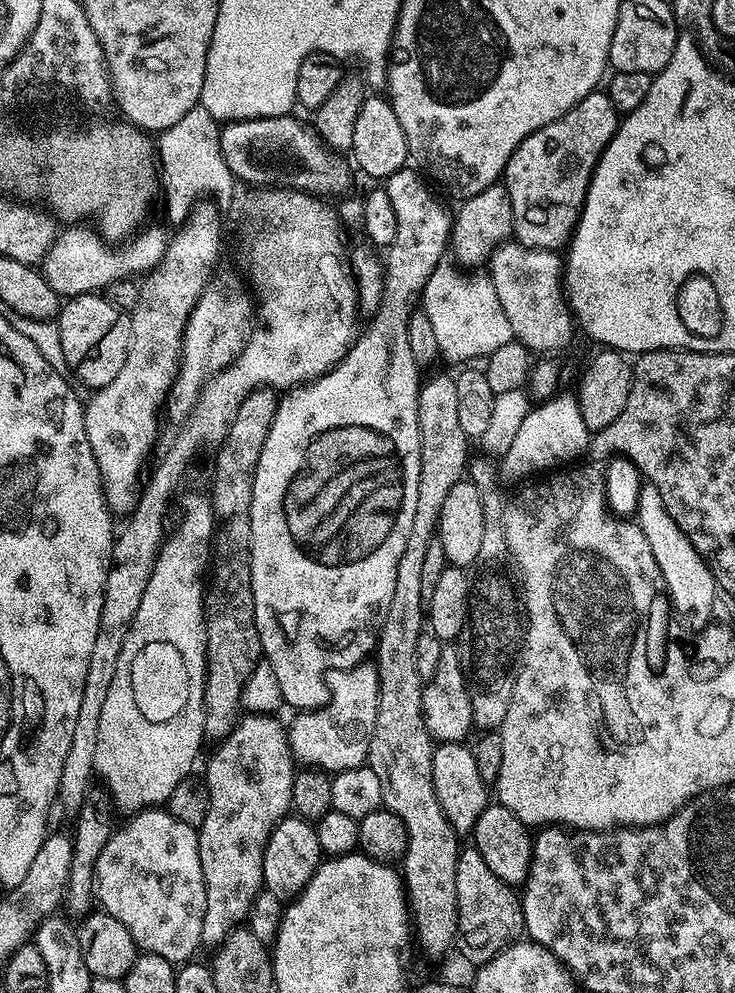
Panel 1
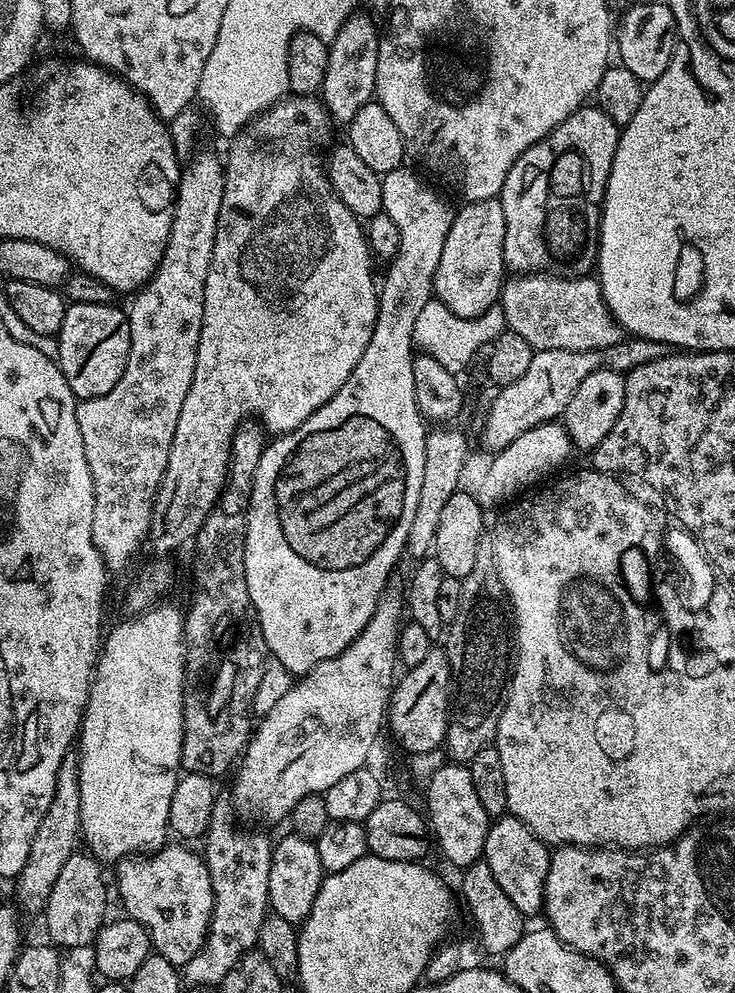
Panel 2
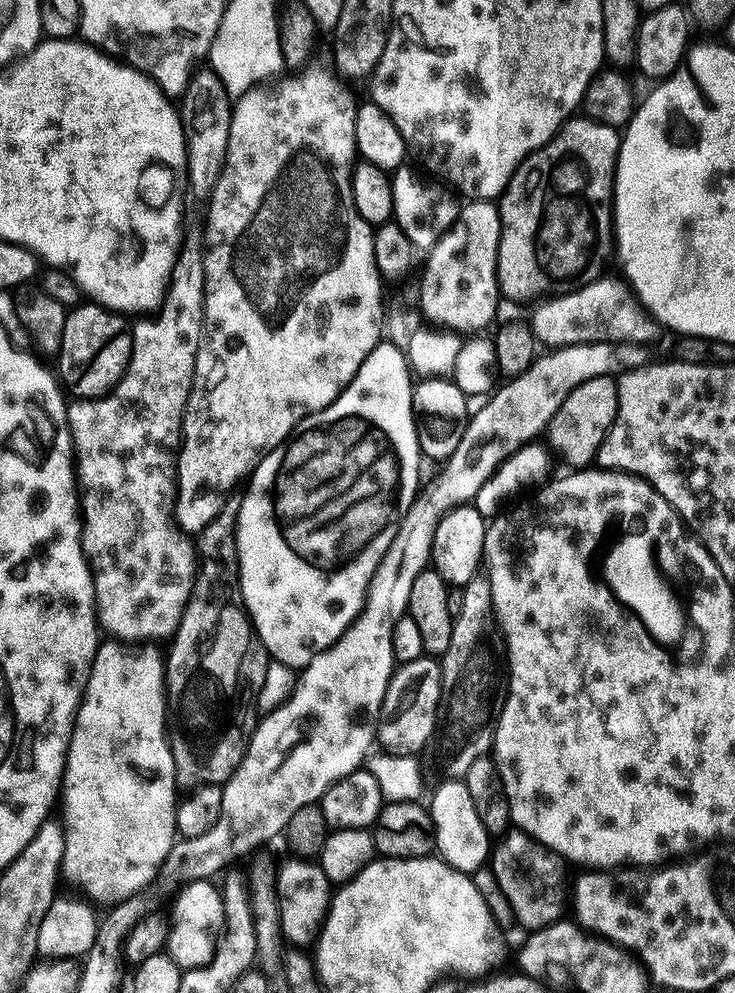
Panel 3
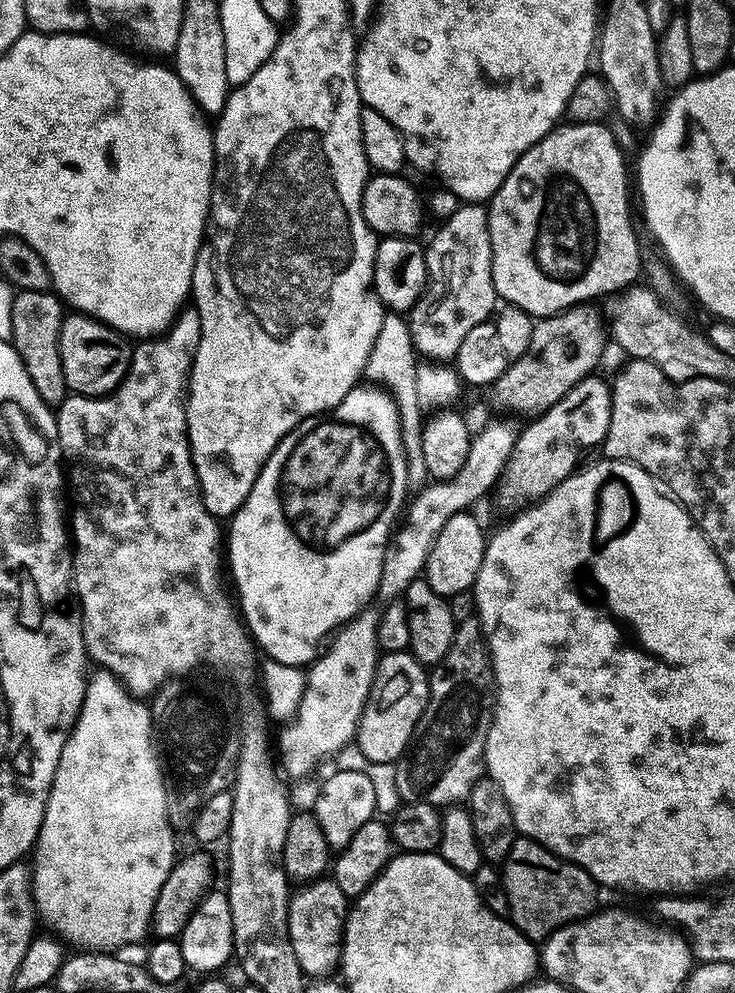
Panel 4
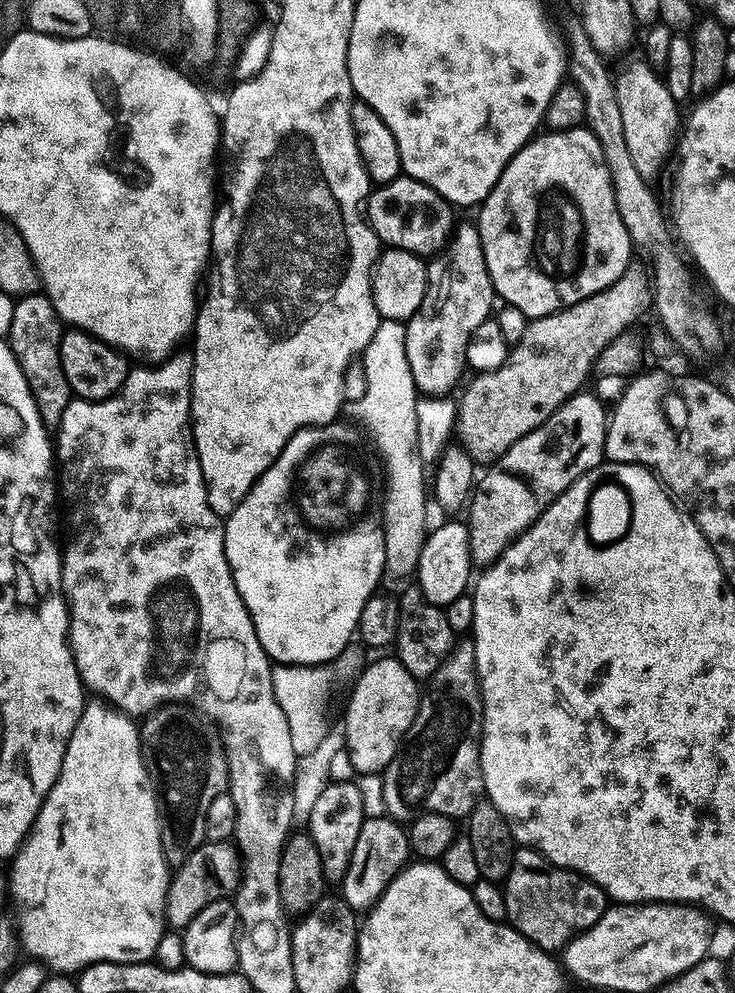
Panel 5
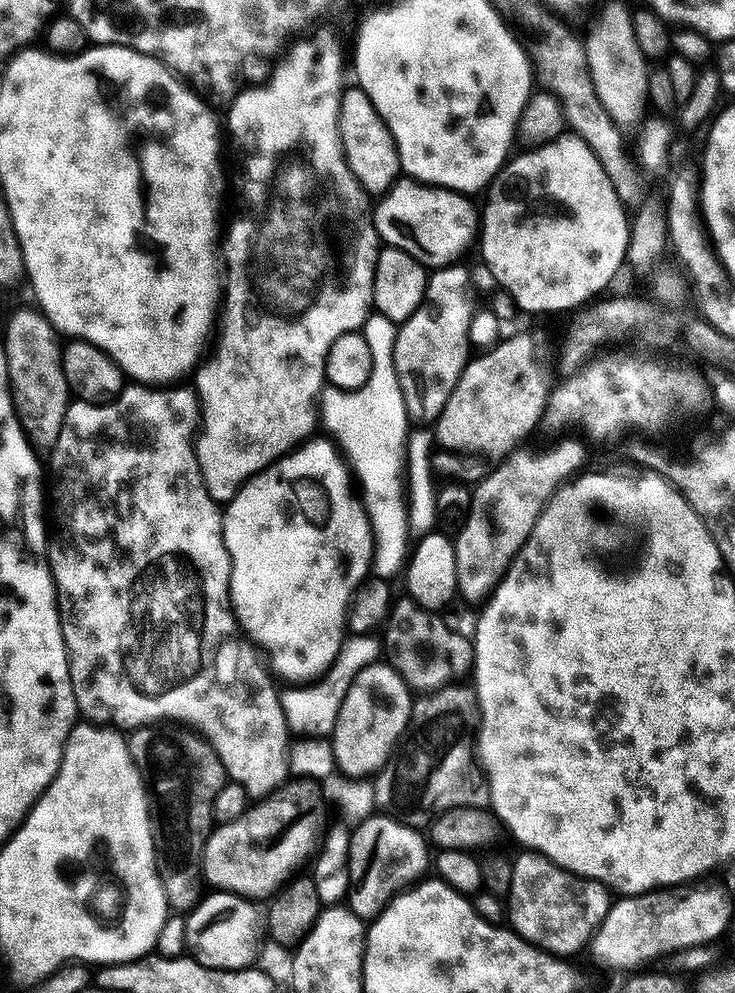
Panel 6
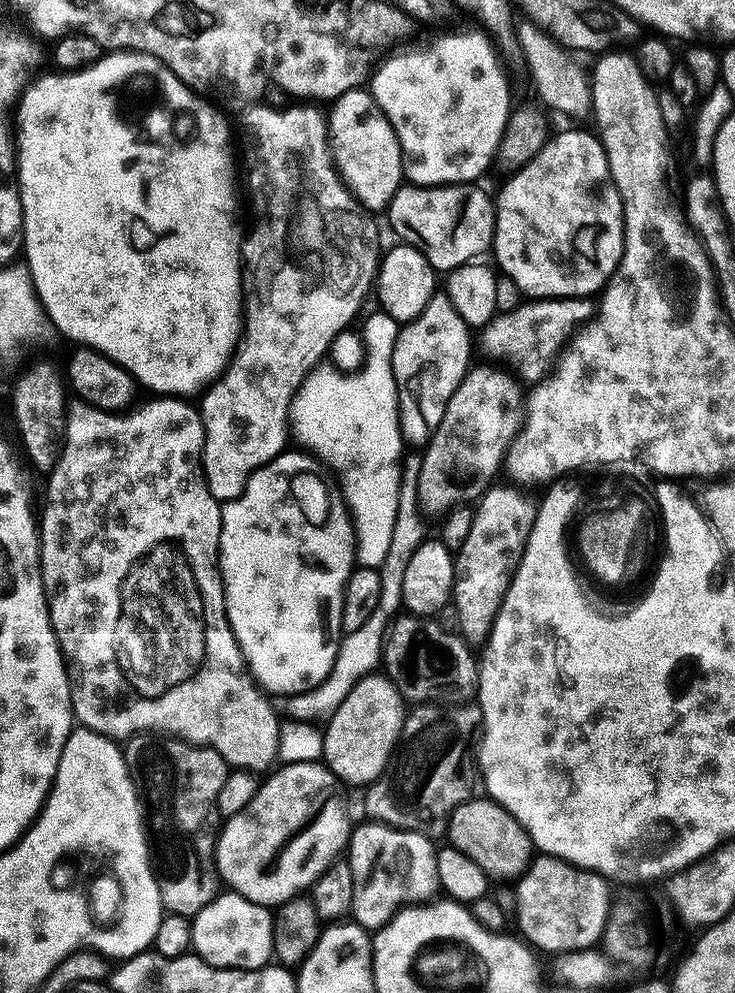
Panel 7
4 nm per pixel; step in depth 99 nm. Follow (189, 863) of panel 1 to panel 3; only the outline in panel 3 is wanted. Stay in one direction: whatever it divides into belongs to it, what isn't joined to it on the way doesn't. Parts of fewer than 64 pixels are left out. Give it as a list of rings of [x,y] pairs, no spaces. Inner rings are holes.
[[[191,880],[174,897],[176,906],[170,911],[167,955],[182,970],[206,966],[216,953],[216,942],[224,929],[224,897],[212,880]]]

